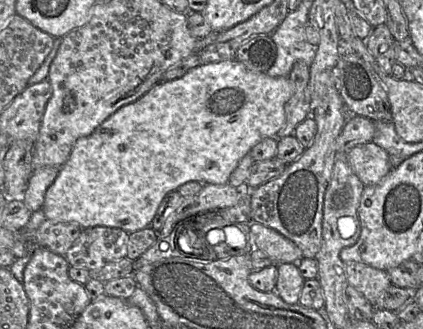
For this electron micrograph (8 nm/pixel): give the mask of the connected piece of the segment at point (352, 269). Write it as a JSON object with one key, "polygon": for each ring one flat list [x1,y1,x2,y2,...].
{"polygon":[[360,262,344,264,349,285,360,292,374,308,381,308,382,294,392,284,387,271]]}

